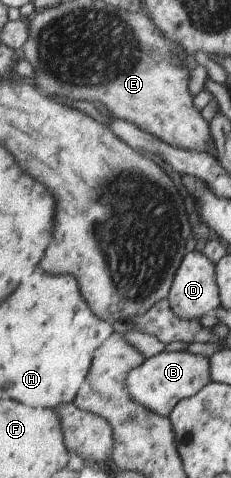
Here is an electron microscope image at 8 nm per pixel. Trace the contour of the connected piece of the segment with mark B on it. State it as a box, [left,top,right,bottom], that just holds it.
[124,352,211,416]

